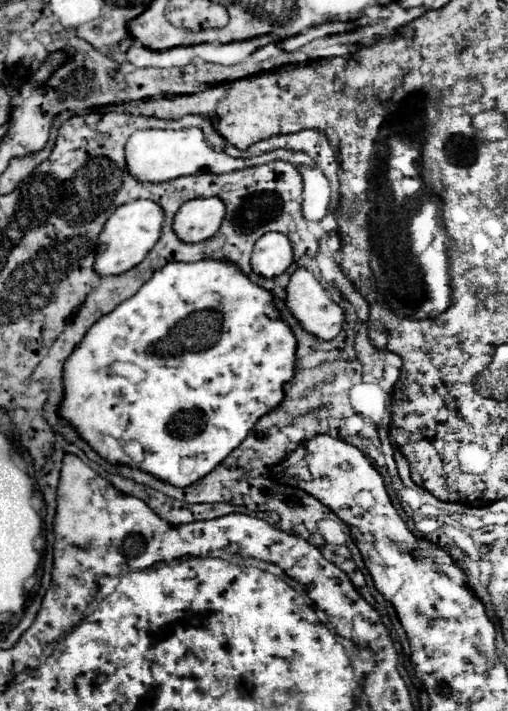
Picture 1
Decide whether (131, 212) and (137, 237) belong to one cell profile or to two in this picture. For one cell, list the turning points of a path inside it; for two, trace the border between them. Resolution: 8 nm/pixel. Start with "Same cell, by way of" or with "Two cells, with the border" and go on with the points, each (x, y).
Same cell, by way of (133, 225)

